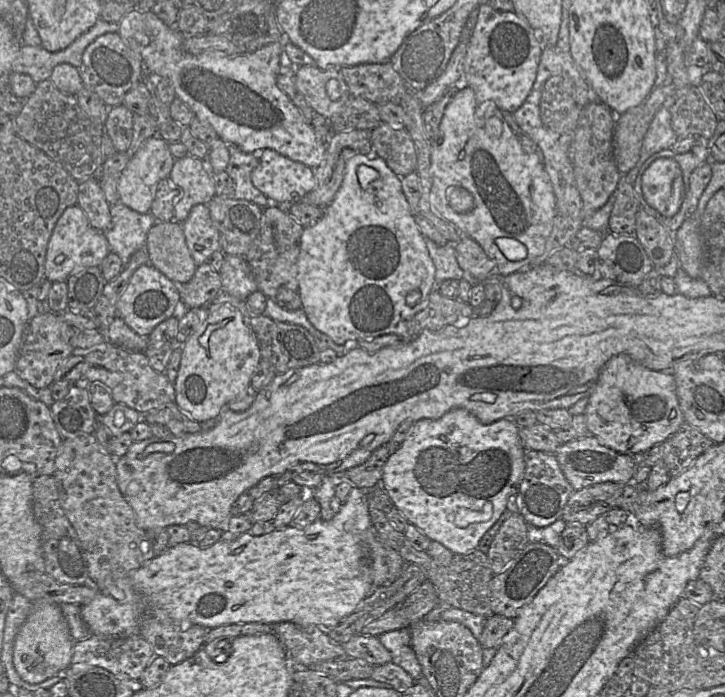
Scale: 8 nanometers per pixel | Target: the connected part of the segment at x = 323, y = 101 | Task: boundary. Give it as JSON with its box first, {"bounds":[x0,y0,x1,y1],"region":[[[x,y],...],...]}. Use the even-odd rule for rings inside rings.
{"bounds":[296,66,351,119],"region":[[[317,66],[296,67],[296,87],[309,106],[330,119],[341,111],[351,97],[338,67],[321,70]]]}

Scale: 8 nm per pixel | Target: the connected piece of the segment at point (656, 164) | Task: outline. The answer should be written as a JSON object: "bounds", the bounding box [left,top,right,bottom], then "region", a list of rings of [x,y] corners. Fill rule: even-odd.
{"bounds":[642,158,685,215],"region":[[[672,158],[656,159],[642,176],[642,194],[646,202],[661,215],[676,215],[685,195],[679,164]]]}

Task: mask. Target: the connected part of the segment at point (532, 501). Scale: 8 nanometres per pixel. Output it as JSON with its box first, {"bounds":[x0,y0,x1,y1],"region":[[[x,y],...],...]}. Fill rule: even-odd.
{"bounds":[517,450,575,527],"region":[[[527,450],[524,460],[524,476],[517,493],[519,513],[528,525],[546,527],[561,518],[563,509],[575,490],[565,478],[554,454]]]}

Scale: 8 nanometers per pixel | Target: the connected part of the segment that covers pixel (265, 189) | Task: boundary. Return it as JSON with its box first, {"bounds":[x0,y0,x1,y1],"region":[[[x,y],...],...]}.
{"bounds":[251,148,316,206],"region":[[[270,148],[262,151],[259,164],[251,173],[251,180],[253,185],[270,200],[271,204],[278,206],[288,206],[300,202],[316,186],[313,168],[293,161]]]}

